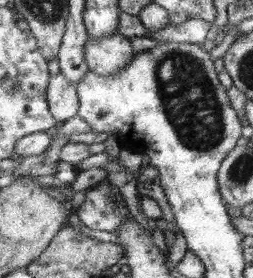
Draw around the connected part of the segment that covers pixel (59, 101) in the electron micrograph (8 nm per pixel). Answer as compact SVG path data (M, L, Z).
M61 72L50 78L46 98L51 115L60 122L76 116L79 111L77 85L70 82Z

